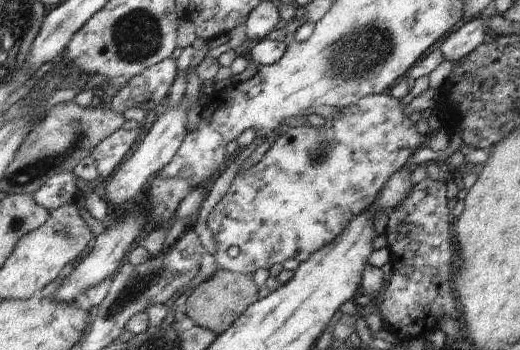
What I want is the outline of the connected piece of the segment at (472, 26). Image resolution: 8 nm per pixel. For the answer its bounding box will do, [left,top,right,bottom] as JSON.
[438,17,488,63]

